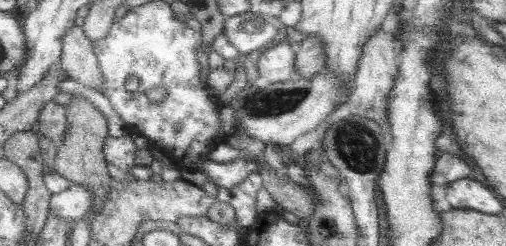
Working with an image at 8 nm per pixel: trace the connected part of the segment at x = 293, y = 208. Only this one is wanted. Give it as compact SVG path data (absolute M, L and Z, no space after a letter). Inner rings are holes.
M261 167L259 171L265 177L265 191L273 197L275 203L283 205L285 211L293 213L297 219L309 219L313 213L313 197L289 177L279 179L271 167Z

